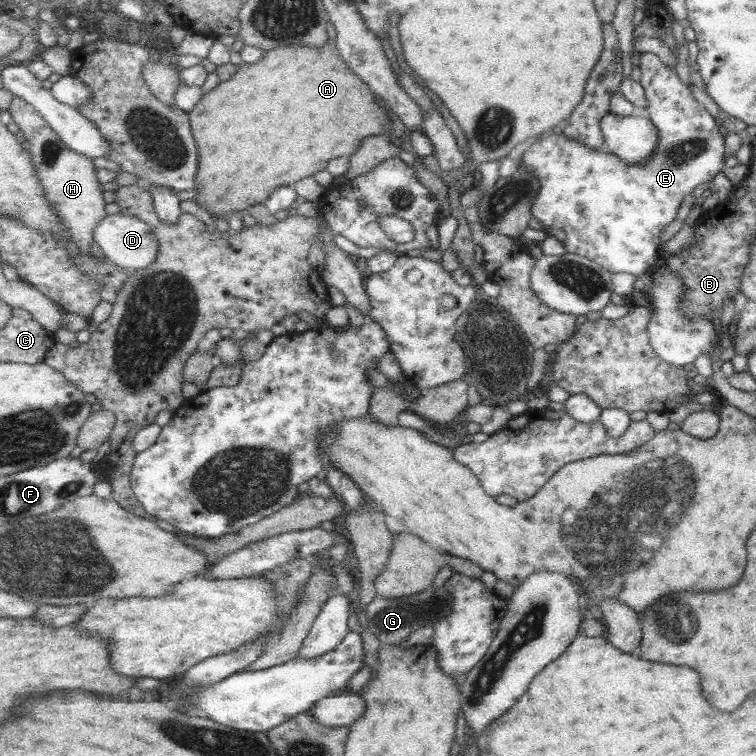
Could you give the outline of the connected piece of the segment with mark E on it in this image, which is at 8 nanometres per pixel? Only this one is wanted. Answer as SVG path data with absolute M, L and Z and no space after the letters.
M644 52L641 54L639 67L640 72L642 72L639 83L643 86L645 97L648 101L645 115L648 116L655 128L658 129L659 134L658 146L655 153L649 158L649 161L640 165L625 163L623 160L608 153L606 150L602 152L598 152L598 150L590 150L590 148L582 146L582 144L576 142L576 140L568 140L566 136L554 133L547 133L540 136L536 144L532 144L520 159L521 168L533 172L535 177L539 180L539 195L531 204L531 216L534 216L536 220L539 220L540 224L544 227L543 230L546 232L547 236L552 236L562 242L568 253L586 257L608 270L611 274L626 272L637 277L644 274L647 269L650 269L661 258L659 253L659 246L661 245L659 234L662 232L664 226L668 226L670 222L676 220L676 216L678 216L678 208L680 208L680 203L684 200L684 197L692 193L696 187L712 181L722 170L724 162L728 157L725 131L722 127L716 124L715 119L709 112L696 101L695 97L692 95L692 91L690 91L687 85L685 85L678 77L676 71L666 66L664 62L660 61L660 57L652 52Z

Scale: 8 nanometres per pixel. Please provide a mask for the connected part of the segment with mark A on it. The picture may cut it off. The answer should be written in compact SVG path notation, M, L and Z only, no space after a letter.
M336 39L329 40L327 44L328 46L324 46L322 50L318 50L315 46L302 46L301 44L284 46L267 51L263 61L257 64L243 62L238 74L232 80L221 82L215 89L205 93L202 103L190 112L189 116L193 124L194 135L198 140L198 147L200 147L200 172L198 188L196 188L195 193L198 195L198 203L213 216L220 216L228 220L228 216L233 212L241 212L243 215L249 213L255 205L268 201L276 193L276 190L283 187L292 187L296 182L300 182L308 176L314 176L320 170L327 170L330 162L336 158L356 154L362 148L366 138L387 136L394 133L392 114L395 112L390 112L380 106L376 101L376 94L372 92L372 87L368 86L360 76L354 76L350 66L346 66L346 62L342 60L339 48L336 52Z

